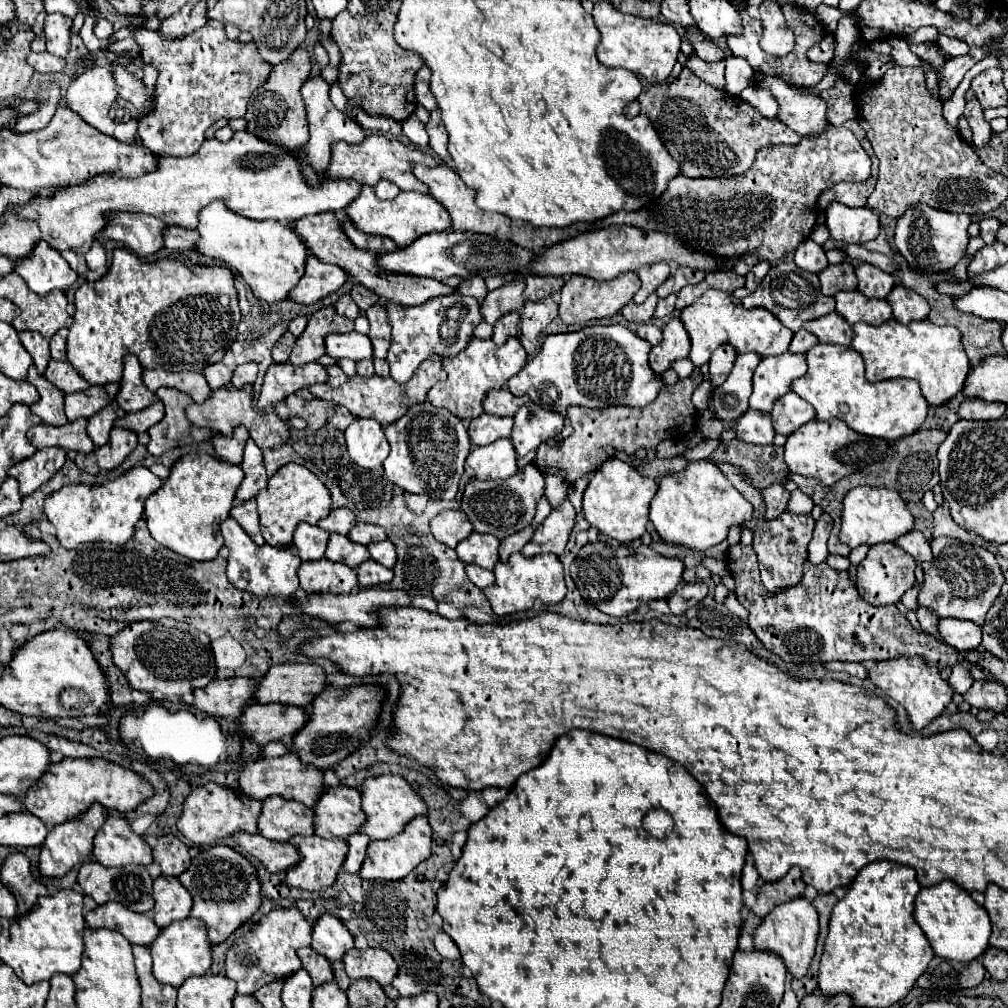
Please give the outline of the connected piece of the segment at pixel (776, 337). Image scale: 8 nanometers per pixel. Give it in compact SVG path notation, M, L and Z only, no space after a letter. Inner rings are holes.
M711 288L697 302L693 302L685 310L681 310L679 320L683 322L683 326L689 334L689 340L691 340L689 360L695 364L695 368L701 368L705 362L709 362L711 354L721 344L733 346L733 350L737 354L757 352L761 358L779 356L789 348L793 332L783 328L783 324L777 322L777 318L771 312L763 312L763 308L745 310L741 302L731 302L731 300L735 300L735 296L717 292L715 288Z

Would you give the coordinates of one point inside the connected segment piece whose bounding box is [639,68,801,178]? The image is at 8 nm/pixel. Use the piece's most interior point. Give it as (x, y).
(715, 134)

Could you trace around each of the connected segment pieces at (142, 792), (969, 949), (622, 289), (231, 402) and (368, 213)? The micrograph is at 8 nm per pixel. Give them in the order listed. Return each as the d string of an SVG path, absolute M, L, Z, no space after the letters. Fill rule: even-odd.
M65 758L57 764L51 764L45 776L25 794L23 806L27 812L41 818L49 828L73 820L89 810L93 802L103 804L109 810L133 812L139 804L155 794L153 786L139 776L137 772L113 764L103 758Z
M945 880L945 884L937 884L937 888L919 890L915 898L913 918L919 924L919 928L925 932L935 956L957 962L971 962L979 958L989 946L991 924L987 912L971 896L965 896L961 888L949 884L949 880Z
M625 272L625 276L619 276L617 280L609 280L609 282L589 280L585 276L571 276L561 290L559 316L565 324L585 324L595 318L609 318L633 300L633 294L639 290L639 284L641 282L635 272Z
M227 384L225 388L219 388L213 392L213 396L209 400L205 400L203 404L191 404L187 408L187 418L197 424L197 426L207 426L223 436L231 436L233 430L237 426L245 426L253 438L253 442L265 450L277 450L281 448L287 440L289 440L289 426L275 414L275 412L259 412L253 408L253 386L245 386L241 390L233 388L231 384Z
M363 184L359 196L345 208L345 214L353 222L353 226L365 234L379 234L391 238L399 248L409 246L413 240L417 240L423 234L435 232L435 230L449 230L449 214L437 200L433 200L427 194L421 192L401 192L397 200L377 200L373 186Z

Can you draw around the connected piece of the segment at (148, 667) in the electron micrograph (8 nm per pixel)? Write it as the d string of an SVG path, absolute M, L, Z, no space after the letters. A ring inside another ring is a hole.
M173 618L131 622L111 638L113 662L127 676L129 684L145 692L161 692L165 698L183 696L205 688L215 680L215 660L207 634Z

